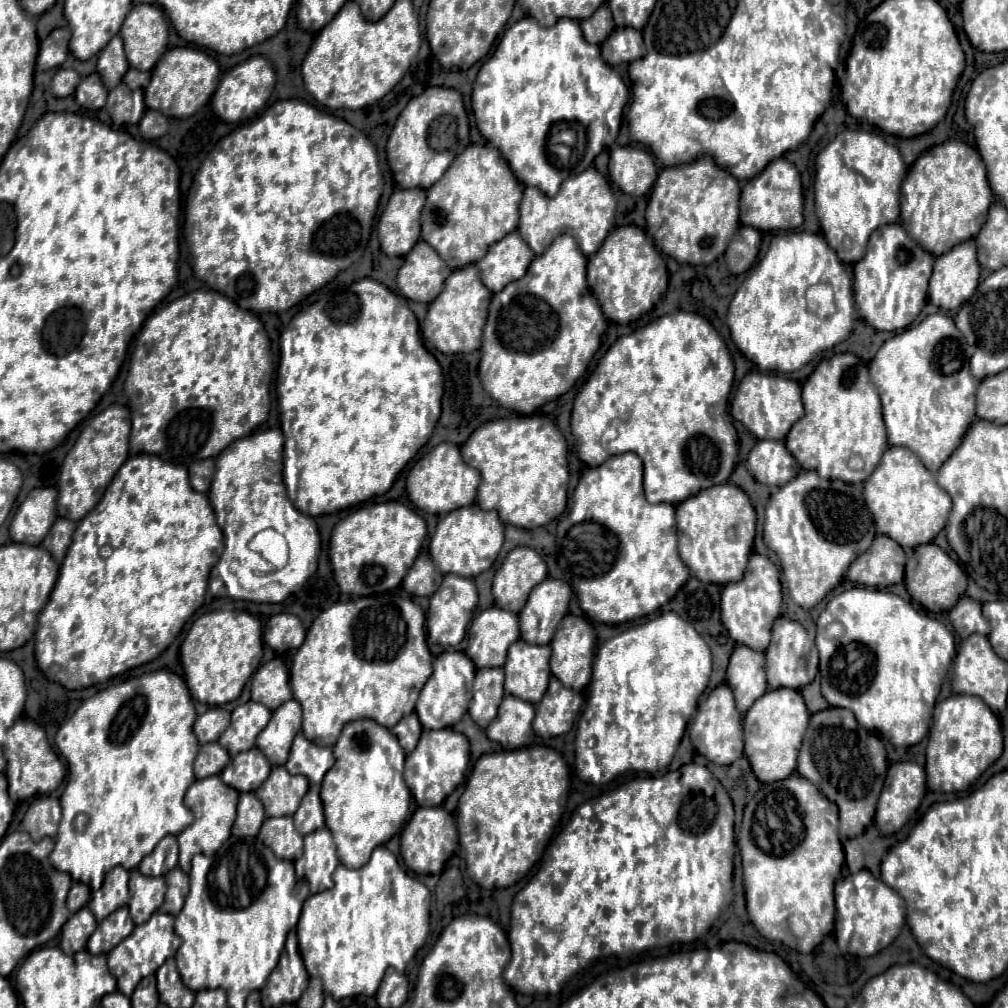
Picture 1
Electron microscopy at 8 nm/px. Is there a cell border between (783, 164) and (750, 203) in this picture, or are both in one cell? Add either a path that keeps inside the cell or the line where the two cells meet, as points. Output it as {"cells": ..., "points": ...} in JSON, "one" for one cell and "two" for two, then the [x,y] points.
{"cells":"one","points":[[761,180]]}

